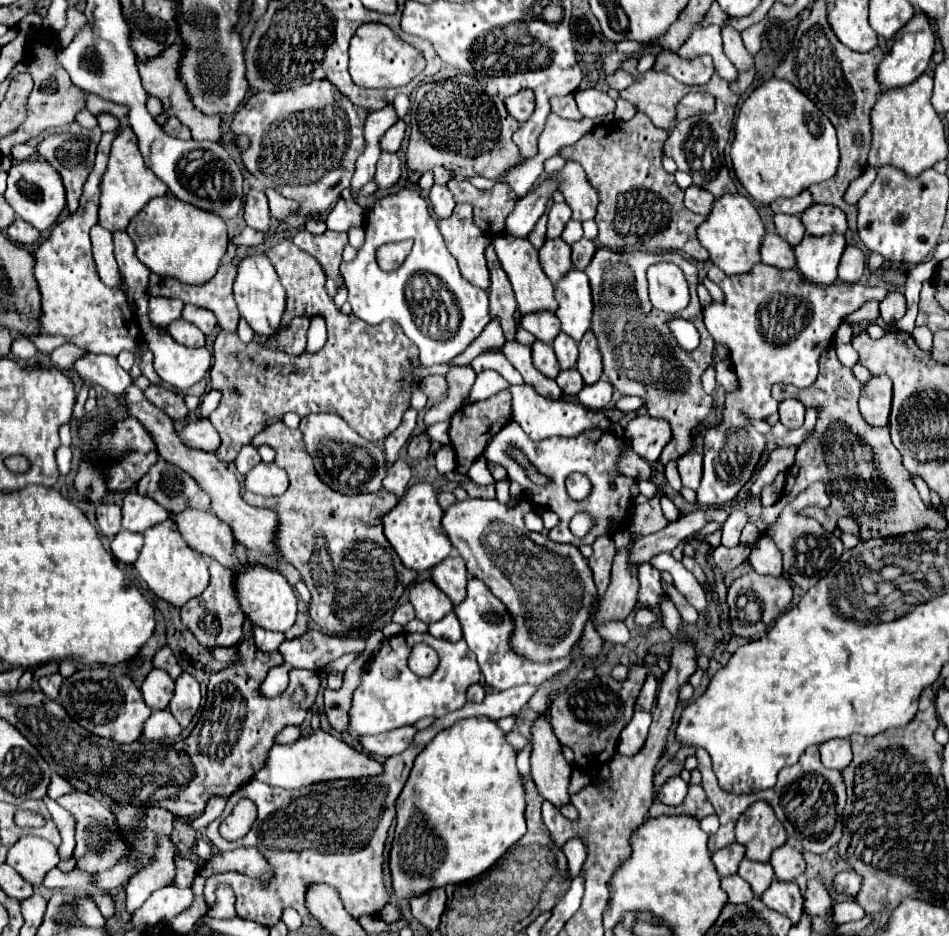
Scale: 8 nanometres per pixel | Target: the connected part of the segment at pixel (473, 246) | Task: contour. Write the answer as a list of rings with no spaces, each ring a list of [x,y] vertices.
[[[458,203],[448,219],[438,221],[438,229],[444,235],[448,251],[458,261],[462,277],[476,287],[488,289],[490,275],[484,259],[484,249],[490,243],[490,239],[474,225],[472,205]]]

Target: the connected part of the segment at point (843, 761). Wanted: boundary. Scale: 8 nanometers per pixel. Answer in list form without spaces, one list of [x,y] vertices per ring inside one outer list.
[[[830,739],[820,745],[820,755],[822,755],[824,767],[842,771],[852,761],[850,741],[848,739]]]

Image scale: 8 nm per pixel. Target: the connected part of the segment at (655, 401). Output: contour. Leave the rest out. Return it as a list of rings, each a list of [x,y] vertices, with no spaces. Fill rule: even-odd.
[[[600,247],[596,251],[590,265],[586,267],[586,275],[590,279],[592,297],[594,297],[594,317],[592,331],[598,339],[598,347],[604,359],[604,375],[610,379],[612,387],[622,395],[638,395],[646,401],[646,411],[652,417],[660,417],[670,421],[672,425],[672,441],[664,447],[660,455],[660,463],[666,465],[672,459],[682,457],[692,447],[692,429],[700,425],[710,407],[712,397],[702,389],[702,373],[712,363],[714,339],[704,327],[702,321],[702,305],[696,295],[698,287],[698,271],[694,263],[684,259],[680,253],[644,253],[644,251],[610,251],[608,247]],[[660,261],[676,263],[690,285],[690,305],[680,313],[680,317],[690,319],[702,335],[700,347],[696,351],[684,351],[672,339],[666,321],[668,315],[654,309],[648,299],[648,283],[646,269]]]

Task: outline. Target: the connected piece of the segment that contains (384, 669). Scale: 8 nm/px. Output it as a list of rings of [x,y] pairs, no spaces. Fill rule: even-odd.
[[[416,633],[414,637],[410,637],[410,641],[408,635],[390,637],[384,641],[380,653],[374,657],[368,671],[362,675],[360,687],[354,691],[350,707],[350,729],[356,735],[378,735],[382,731],[414,725],[418,719],[424,717],[442,717],[450,711],[460,709],[466,703],[466,689],[478,681],[480,667],[464,639],[458,643],[450,643],[434,639],[428,633]],[[414,639],[416,643],[428,643],[440,653],[440,667],[430,677],[418,677],[408,667],[408,655]]]

